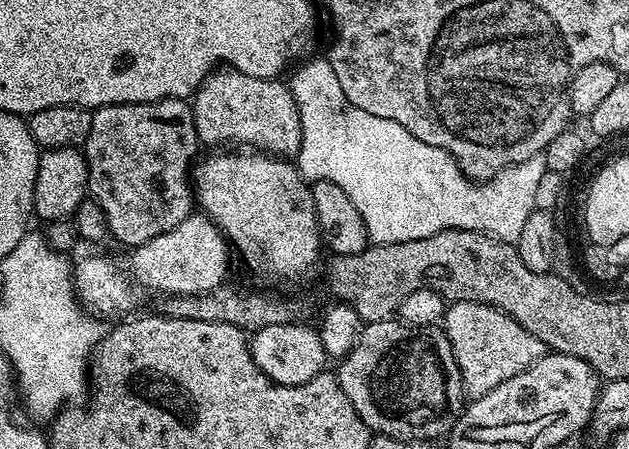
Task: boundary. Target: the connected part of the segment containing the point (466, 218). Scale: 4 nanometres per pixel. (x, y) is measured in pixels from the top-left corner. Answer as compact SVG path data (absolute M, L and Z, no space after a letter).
M319 56L305 63L289 78L289 85L303 129L303 143L297 155L299 175L308 183L329 180L337 184L337 188L353 200L353 208L361 212L368 239L372 243L421 240L442 230L482 230L503 242L518 243L525 220L529 220L536 209L537 184L548 170L542 154L534 154L521 164L505 168L489 182L478 183L463 175L463 169L457 165L452 154L425 144L425 140L417 140L413 132L401 128L401 124L393 120L373 116L373 112L354 106L345 92L341 92L341 83L337 81L326 57Z

